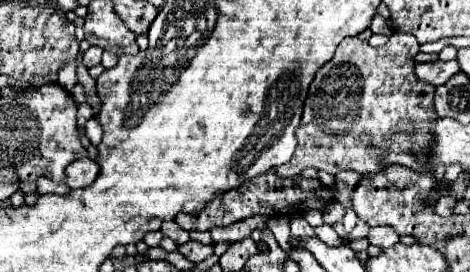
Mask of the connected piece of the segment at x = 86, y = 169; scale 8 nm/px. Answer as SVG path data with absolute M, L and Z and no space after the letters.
M79 158L79 160L71 162L65 172L67 172L67 186L69 188L85 188L97 178L99 166L91 158Z

